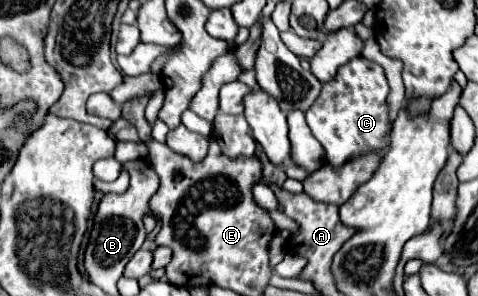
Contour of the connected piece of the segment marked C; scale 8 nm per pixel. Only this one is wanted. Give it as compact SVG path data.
M358 56L344 64L340 72L324 84L320 100L306 112L306 122L314 138L322 144L326 164L340 168L356 156L376 152L380 162L384 160L390 148L390 116L388 116L388 98L390 86L384 74L384 68L364 56Z

